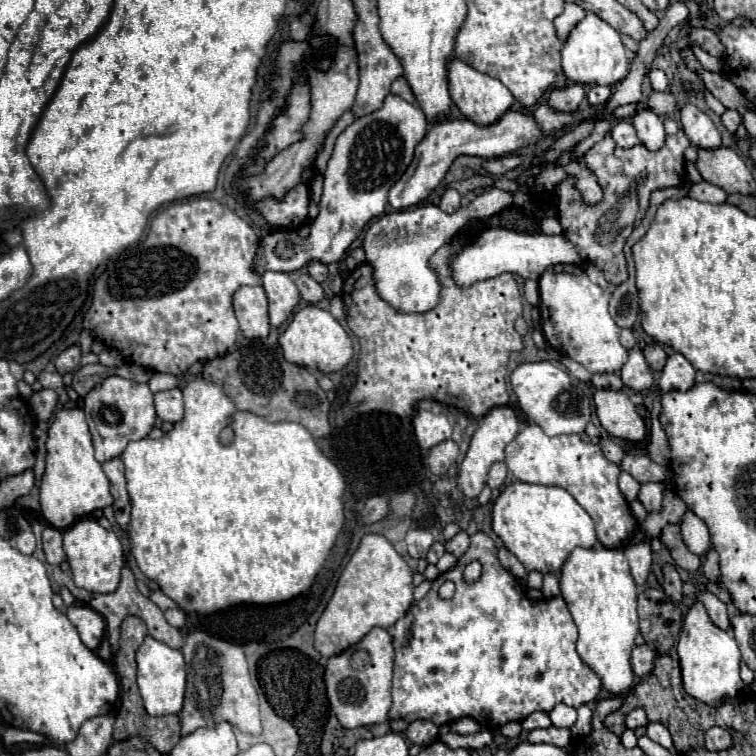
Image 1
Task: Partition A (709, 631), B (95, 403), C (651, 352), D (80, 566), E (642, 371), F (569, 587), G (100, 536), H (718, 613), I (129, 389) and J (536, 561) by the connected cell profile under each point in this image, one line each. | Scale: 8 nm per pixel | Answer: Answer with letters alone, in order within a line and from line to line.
A
B I
C
D G
E
F
H
J

